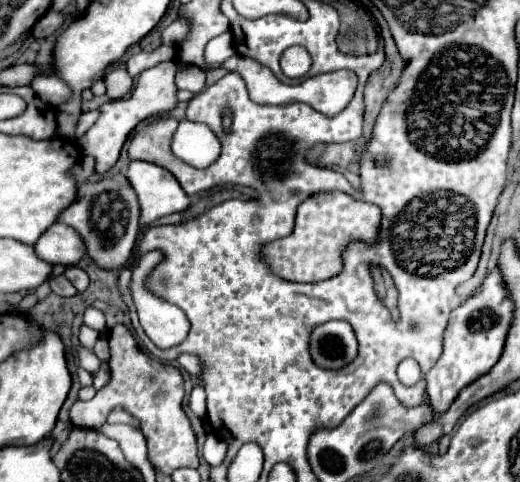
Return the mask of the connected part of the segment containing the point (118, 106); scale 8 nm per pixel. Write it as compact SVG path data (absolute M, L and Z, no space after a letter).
M164 61L164 63L158 63L156 67L152 69L146 69L140 73L138 77L138 83L136 87L132 89L132 95L128 95L126 99L116 99L114 103L104 103L100 107L100 119L78 139L78 145L80 145L80 151L82 155L92 155L96 159L96 167L94 171L104 175L108 173L114 163L118 161L118 155L120 155L120 149L126 141L126 137L130 135L130 131L146 117L152 117L152 115L162 115L162 113L168 113L170 109L176 107L176 85L174 85L174 75L176 75L176 63L174 61Z

